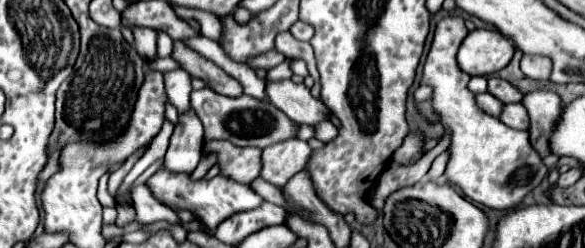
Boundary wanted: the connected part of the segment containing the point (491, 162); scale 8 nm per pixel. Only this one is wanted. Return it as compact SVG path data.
M445 17L437 23L433 47L423 65L421 85L433 87L431 105L443 131L449 133L449 161L445 177L449 183L461 187L467 199L493 209L509 209L521 203L545 177L547 165L541 155L531 147L527 131L509 129L499 119L479 111L475 93L469 91L469 75L457 67L457 49L467 37L467 27L461 17Z

